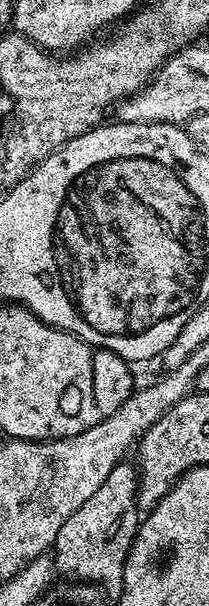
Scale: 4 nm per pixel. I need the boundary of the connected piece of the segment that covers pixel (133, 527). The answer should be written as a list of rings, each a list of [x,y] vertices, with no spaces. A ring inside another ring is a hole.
[[[129,462],[116,464],[103,478],[103,486],[63,522],[51,549],[56,575],[73,582],[102,582],[121,579],[121,565],[133,545],[139,527],[139,472]]]

